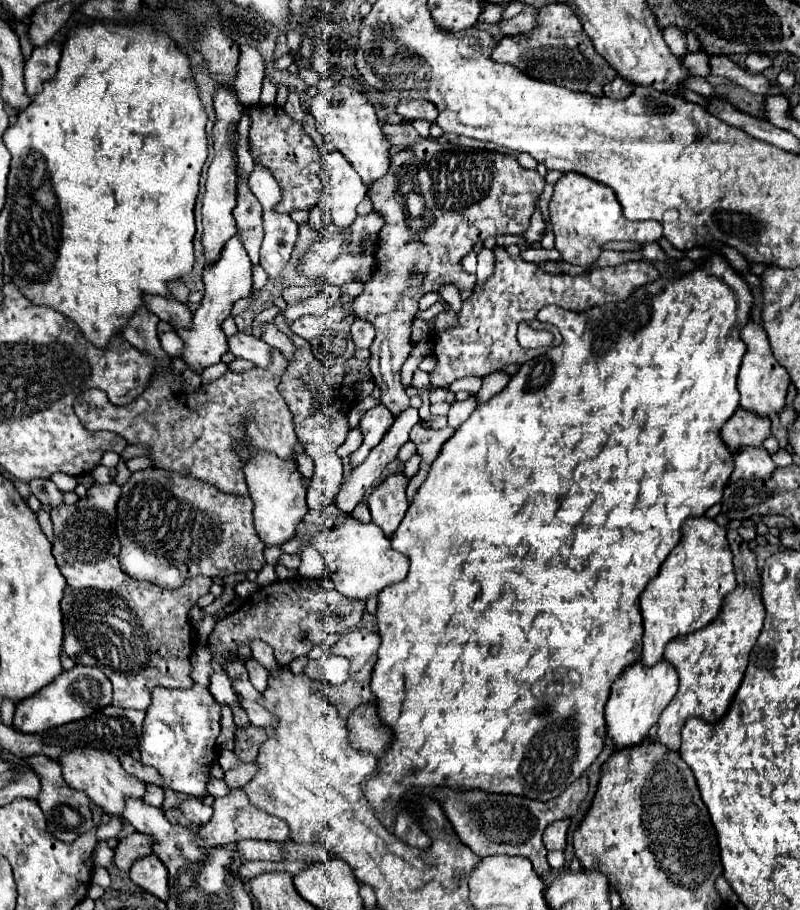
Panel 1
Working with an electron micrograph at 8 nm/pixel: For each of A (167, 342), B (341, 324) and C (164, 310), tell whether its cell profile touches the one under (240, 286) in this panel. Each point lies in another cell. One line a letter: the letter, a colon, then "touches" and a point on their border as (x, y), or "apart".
A: touches (181, 341)
B: apart
C: touches (190, 324)

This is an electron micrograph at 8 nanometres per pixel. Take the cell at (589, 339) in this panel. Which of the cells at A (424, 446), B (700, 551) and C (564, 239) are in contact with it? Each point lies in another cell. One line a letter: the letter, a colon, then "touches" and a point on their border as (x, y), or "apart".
A: touches (431, 463)
B: touches (654, 577)
C: apart

